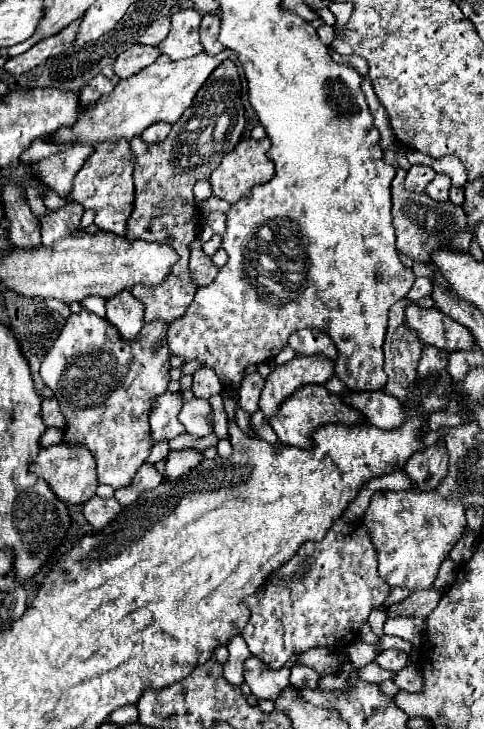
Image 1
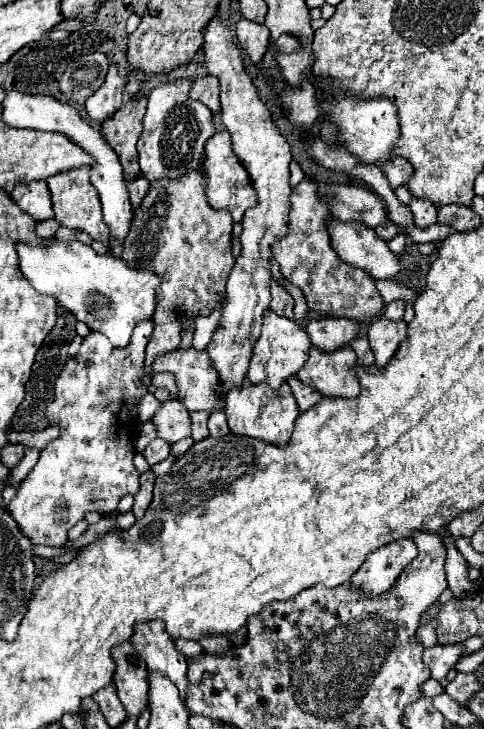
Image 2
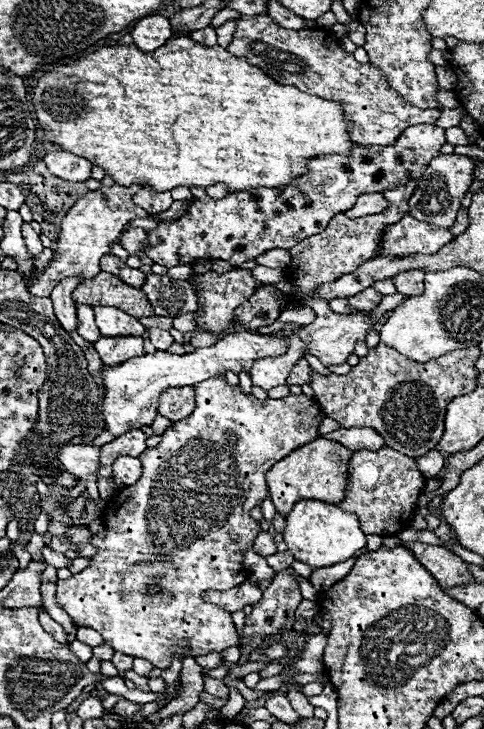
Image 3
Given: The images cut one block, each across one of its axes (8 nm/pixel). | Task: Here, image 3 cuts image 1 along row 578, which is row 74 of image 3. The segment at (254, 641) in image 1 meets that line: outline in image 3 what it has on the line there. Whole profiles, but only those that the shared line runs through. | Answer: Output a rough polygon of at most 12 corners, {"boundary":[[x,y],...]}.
{"boundary":[[242,16],[228,46],[278,84],[342,102],[350,140],[390,146],[410,106],[332,32]]}

